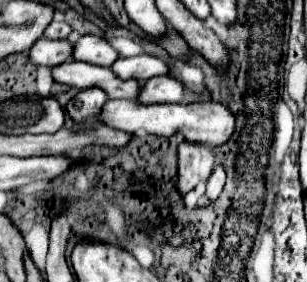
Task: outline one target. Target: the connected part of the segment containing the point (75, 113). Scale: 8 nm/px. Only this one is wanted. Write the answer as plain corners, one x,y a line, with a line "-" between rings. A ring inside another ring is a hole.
89,88
89,90
81,90
73,102
67,108
67,114
71,116
71,120
77,126
83,126
85,122
97,120
97,116
101,114
103,104
107,102
107,94
99,88

